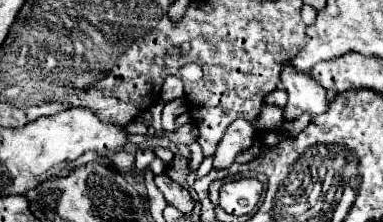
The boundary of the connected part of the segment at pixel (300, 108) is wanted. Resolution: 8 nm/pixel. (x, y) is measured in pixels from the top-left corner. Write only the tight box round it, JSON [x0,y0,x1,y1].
[281,62,327,120]

